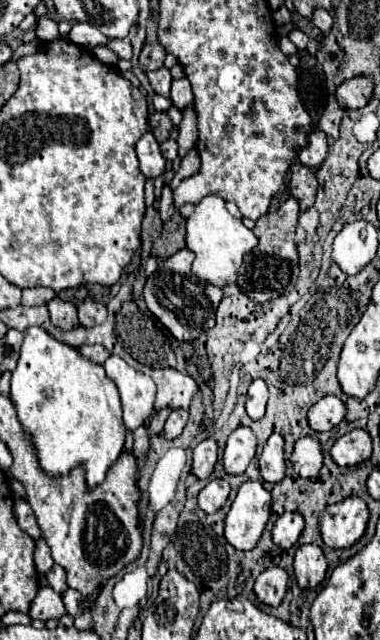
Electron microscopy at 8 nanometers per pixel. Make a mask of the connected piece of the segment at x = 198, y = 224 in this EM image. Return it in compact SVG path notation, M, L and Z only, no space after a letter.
M207 194L195 206L195 212L187 218L185 240L187 240L187 250L195 254L191 272L197 278L211 282L213 286L219 286L219 288L235 284L235 278L239 276L239 266L243 264L245 254L249 254L259 244L253 230L249 230L241 220L233 218L225 208L225 200L219 198L217 194Z

